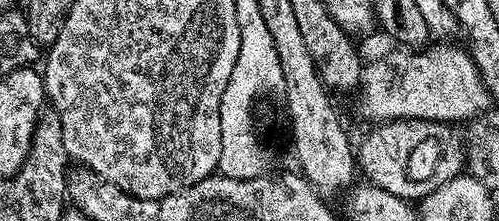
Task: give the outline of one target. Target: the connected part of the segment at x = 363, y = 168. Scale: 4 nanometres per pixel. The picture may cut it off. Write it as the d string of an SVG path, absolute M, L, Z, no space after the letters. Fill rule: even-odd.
M396 119L392 122L381 122L373 126L373 131L358 143L355 152L358 171L367 182L374 184L378 189L386 189L386 193L394 193L394 197L402 197L409 201L424 199L434 189L446 185L455 175L461 174L466 167L466 143L455 131L455 126L447 122L418 119Z

